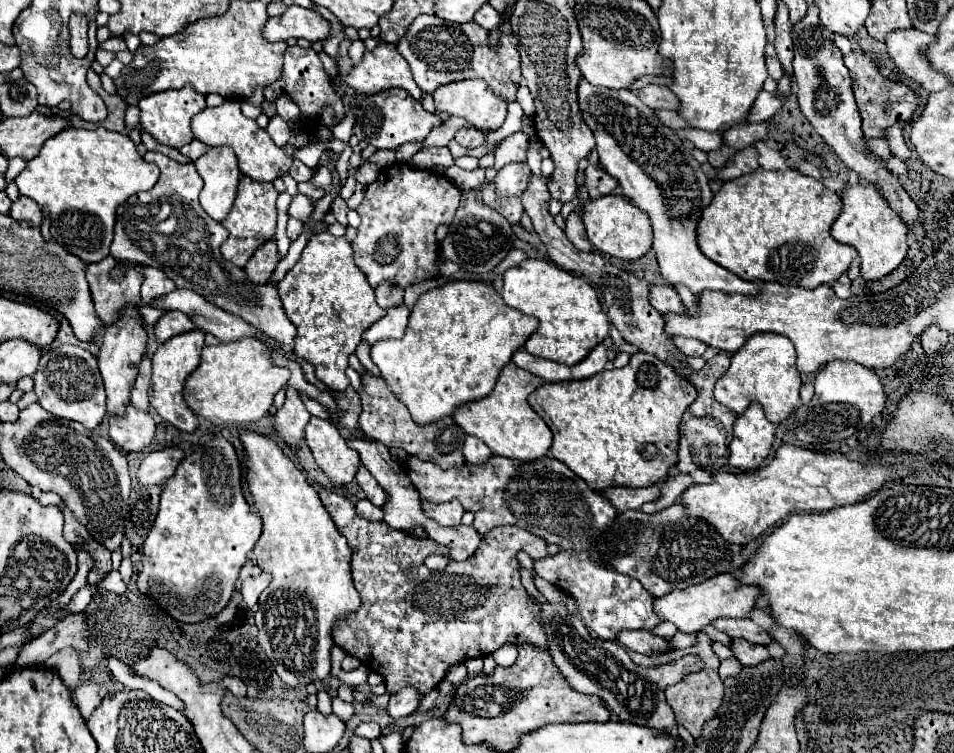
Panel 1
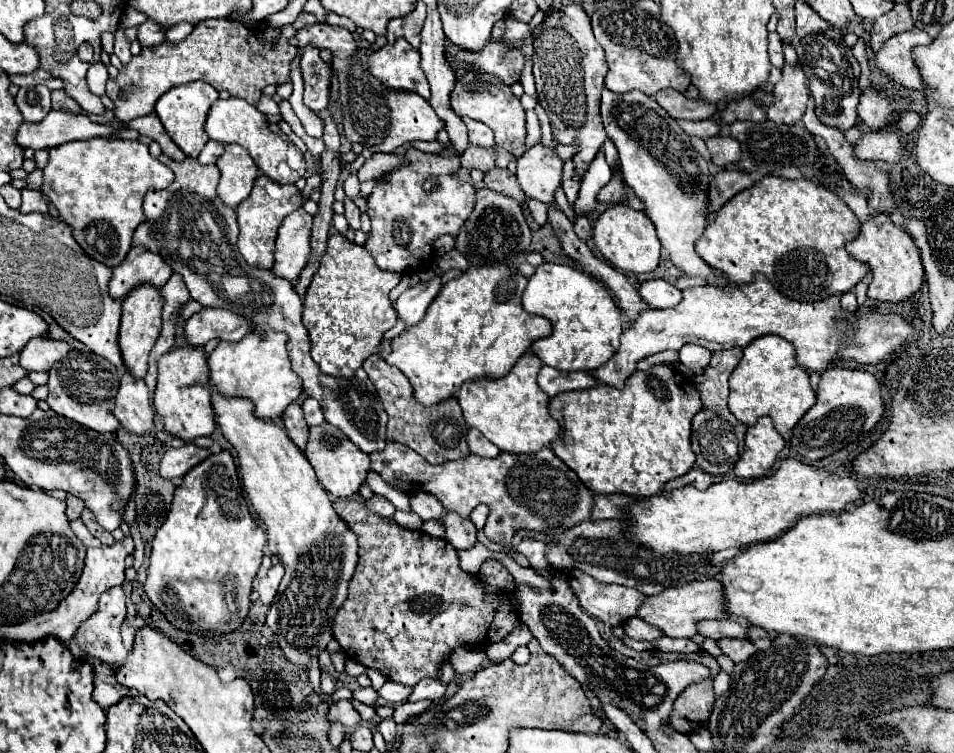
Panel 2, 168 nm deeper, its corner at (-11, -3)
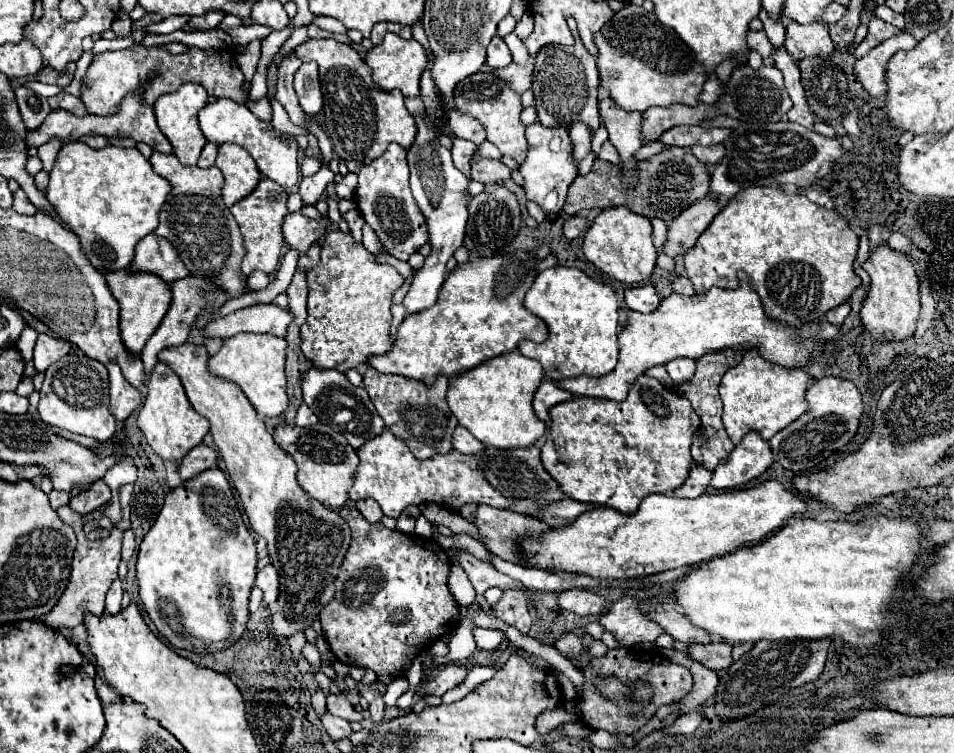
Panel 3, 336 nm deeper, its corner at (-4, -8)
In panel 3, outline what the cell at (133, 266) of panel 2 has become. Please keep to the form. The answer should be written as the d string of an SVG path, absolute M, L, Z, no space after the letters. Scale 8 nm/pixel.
M151 232L137 244L131 268L159 274L165 282L175 282L189 274L179 258L177 248L169 240Z

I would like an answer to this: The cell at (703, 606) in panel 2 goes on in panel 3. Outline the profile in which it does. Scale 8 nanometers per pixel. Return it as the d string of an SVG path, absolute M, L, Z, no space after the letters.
M623 596L609 608L607 614L601 614L597 620L625 648L639 642L655 642L657 636L663 634L657 624L651 624L647 616L639 612L639 602L641 598Z

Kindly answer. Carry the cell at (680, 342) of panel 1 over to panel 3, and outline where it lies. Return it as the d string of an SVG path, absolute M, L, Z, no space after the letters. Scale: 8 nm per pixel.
M677 358L677 360L671 360L667 364L667 372L669 376L675 380L675 384L683 384L687 382L693 372L695 372L695 362L693 360L687 360L687 358Z

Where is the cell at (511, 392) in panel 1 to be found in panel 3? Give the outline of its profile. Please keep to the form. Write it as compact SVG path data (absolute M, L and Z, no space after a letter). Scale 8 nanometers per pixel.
M515 350L481 362L463 374L451 376L447 404L459 424L465 426L485 446L525 448L533 446L545 434L545 424L535 416L531 406L533 394L541 382L543 370L539 364Z

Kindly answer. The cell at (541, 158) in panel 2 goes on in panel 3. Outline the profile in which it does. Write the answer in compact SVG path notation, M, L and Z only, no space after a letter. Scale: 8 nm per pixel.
M539 122L527 126L527 142L529 142L529 152L525 162L519 166L521 176L525 178L525 194L527 200L537 202L545 214L557 214L557 202L559 210L565 204L565 196L573 180L577 178L577 162L573 158L573 142L569 138L567 128L547 128Z

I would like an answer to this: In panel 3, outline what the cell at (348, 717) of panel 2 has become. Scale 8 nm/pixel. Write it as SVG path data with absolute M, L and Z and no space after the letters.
M341 692L341 694L329 694L327 696L327 710L339 718L345 718L349 722L361 722L361 712L357 712L351 702L347 700L347 694Z

